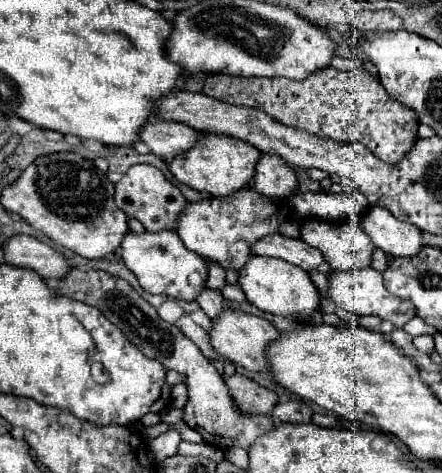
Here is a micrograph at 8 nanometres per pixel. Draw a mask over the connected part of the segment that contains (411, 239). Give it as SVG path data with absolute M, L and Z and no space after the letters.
M371 207L359 219L371 241L391 257L415 257L423 249L421 229L389 215L385 209Z

